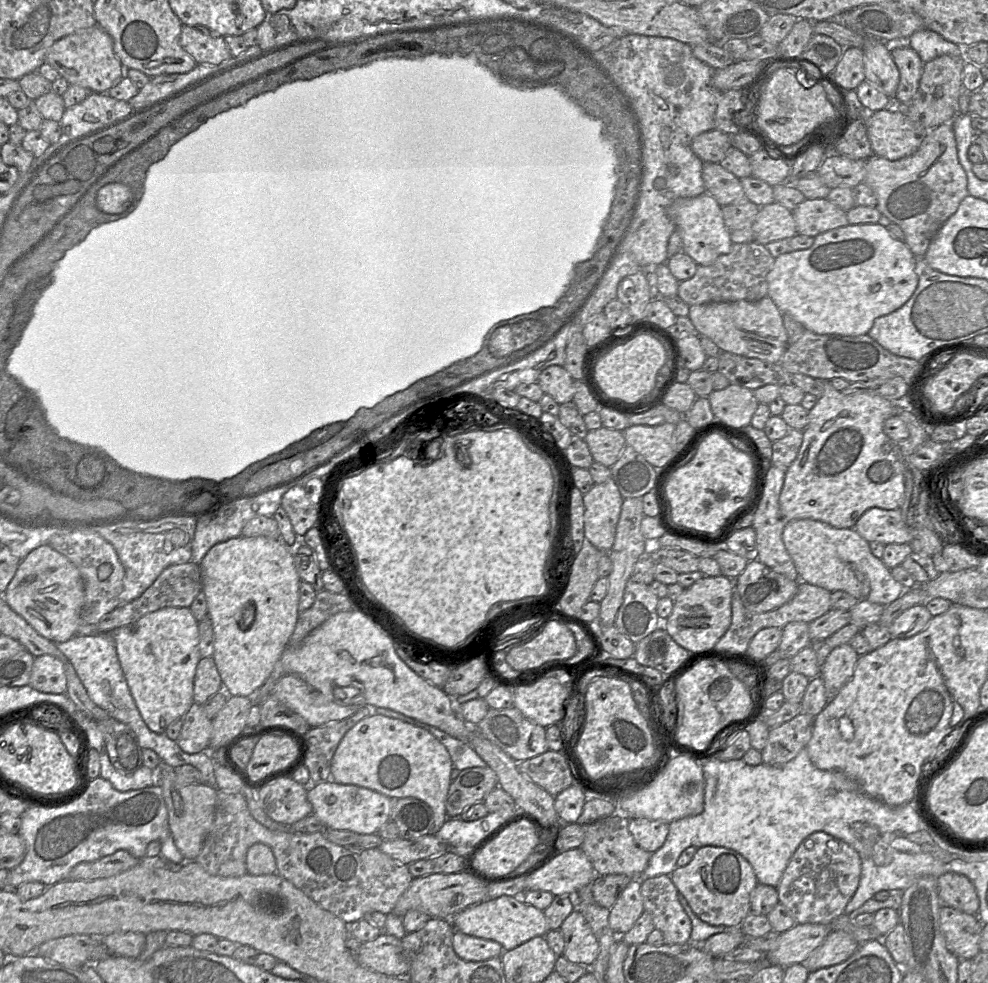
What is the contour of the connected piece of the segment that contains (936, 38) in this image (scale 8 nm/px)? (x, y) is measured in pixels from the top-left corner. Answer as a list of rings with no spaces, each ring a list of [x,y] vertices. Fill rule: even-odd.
[[[921,29],[909,38],[910,47],[919,55],[923,63],[942,55],[964,57],[964,48],[946,40],[929,29]]]

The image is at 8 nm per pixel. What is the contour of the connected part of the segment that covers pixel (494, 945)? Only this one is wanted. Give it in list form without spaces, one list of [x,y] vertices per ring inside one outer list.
[[[454,932],[453,949],[455,953],[466,961],[485,961],[494,957],[501,957],[504,952],[501,944],[484,938]]]

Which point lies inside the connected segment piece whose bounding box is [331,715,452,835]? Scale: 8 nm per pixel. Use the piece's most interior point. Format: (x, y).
(387, 755)

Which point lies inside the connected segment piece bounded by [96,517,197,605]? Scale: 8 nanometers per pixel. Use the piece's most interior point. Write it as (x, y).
(145, 549)

